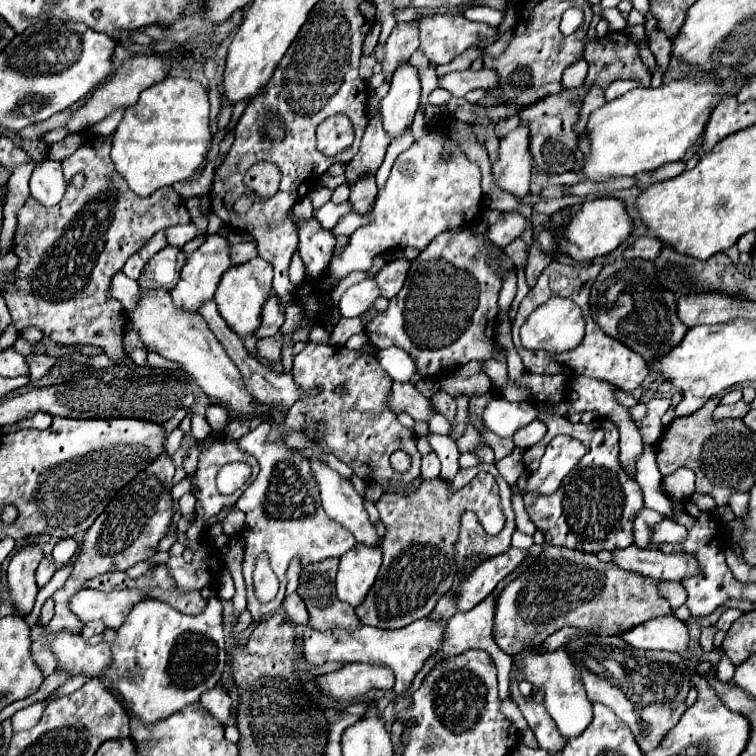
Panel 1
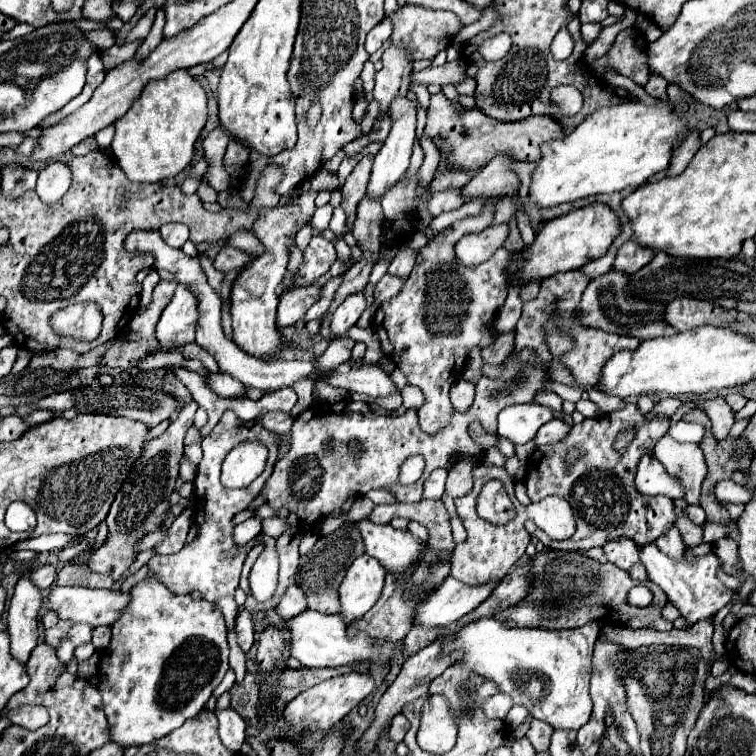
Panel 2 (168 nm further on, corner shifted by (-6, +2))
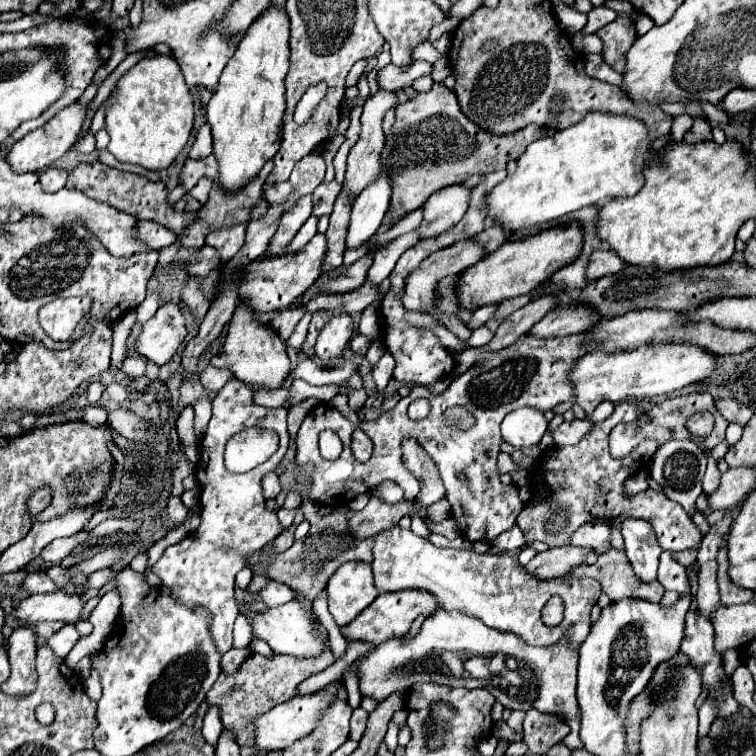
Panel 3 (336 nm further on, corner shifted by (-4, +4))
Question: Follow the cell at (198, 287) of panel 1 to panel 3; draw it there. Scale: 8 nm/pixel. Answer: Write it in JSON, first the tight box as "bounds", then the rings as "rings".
{"bounds":[134,304,186,366],"rings":[[[164,304],[158,308],[152,320],[142,324],[134,348],[150,362],[162,366],[170,362],[172,354],[178,350],[184,336],[186,336],[186,326],[184,318],[180,318],[178,304]]]}

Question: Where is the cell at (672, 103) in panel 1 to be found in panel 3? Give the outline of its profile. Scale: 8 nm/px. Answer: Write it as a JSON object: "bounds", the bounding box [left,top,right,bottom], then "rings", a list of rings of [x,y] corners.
{"bounds":[484,112,650,232],"rings":[[[590,112],[582,122],[566,130],[558,130],[554,136],[544,136],[534,140],[526,148],[524,156],[518,158],[516,172],[512,176],[506,176],[500,184],[496,184],[488,192],[484,208],[488,216],[496,220],[502,228],[506,228],[508,232],[516,232],[522,228],[532,228],[538,224],[558,220],[584,206],[600,206],[612,198],[634,196],[644,184],[642,168],[648,154],[650,154],[650,138],[646,126],[640,120],[628,116]]]}

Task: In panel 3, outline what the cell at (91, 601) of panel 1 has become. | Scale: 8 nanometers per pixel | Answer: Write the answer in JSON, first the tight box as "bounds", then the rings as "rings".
{"bounds":[12,592,82,626],"rings":[[[64,592],[52,594],[34,594],[24,598],[14,610],[12,616],[22,626],[36,626],[40,620],[62,620],[76,624],[82,612],[80,596],[68,596]]]}

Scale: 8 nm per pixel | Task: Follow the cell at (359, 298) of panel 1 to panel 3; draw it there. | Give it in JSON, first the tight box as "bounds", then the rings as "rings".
{"bounds":[316,314,354,360],"rings":[[[350,314],[332,316],[316,340],[316,356],[320,360],[332,360],[342,356],[352,334],[354,334],[354,324]]]}

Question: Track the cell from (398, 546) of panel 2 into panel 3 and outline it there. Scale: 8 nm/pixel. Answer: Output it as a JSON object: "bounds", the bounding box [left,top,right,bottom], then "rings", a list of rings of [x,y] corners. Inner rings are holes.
{"bounds":[372,526,600,650],"rings":[[[400,526],[374,536],[372,572],[378,592],[412,588],[430,592],[440,608],[476,616],[486,626],[498,628],[500,632],[512,632],[532,646],[552,646],[562,638],[568,638],[570,648],[576,650],[590,632],[590,610],[600,596],[600,584],[596,580],[588,578],[588,586],[582,578],[574,576],[540,580],[526,572],[526,568],[508,554],[478,554],[474,550],[436,548],[426,538],[416,536],[412,530],[402,530]],[[554,594],[564,600],[566,614],[558,626],[548,628],[540,620],[540,610]]]}

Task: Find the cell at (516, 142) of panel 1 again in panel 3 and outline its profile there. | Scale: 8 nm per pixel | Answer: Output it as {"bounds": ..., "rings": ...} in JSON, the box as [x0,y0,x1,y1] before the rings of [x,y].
{"bounds":[416,186,470,240],"rings":[[[448,186],[440,192],[434,192],[424,204],[424,220],[416,228],[420,232],[420,240],[436,238],[448,232],[456,222],[464,216],[468,208],[470,188],[464,186]]]}

